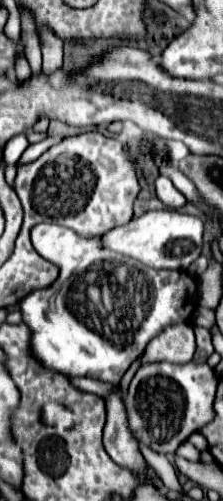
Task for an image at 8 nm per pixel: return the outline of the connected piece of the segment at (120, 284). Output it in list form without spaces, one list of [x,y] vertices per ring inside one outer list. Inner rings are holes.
[[[53,223],[35,225],[31,229],[31,243],[43,259],[55,263],[61,269],[57,283],[53,283],[47,289],[37,289],[21,301],[23,323],[31,331],[31,339],[29,339],[31,355],[45,369],[51,369],[65,377],[91,377],[91,379],[109,383],[113,387],[113,391],[105,397],[107,423],[105,423],[103,445],[115,463],[133,467],[137,473],[141,473],[141,469],[145,467],[145,459],[139,453],[137,439],[133,437],[133,433],[129,429],[125,405],[115,387],[119,387],[123,373],[145,351],[147,343],[151,341],[151,337],[155,337],[155,333],[159,333],[159,329],[165,329],[167,325],[173,325],[179,321],[191,321],[191,315],[197,307],[195,277],[189,275],[187,271],[165,271],[165,269],[147,267],[131,257],[123,257],[121,253],[107,249],[99,235],[97,237],[79,237],[79,233],[75,233],[73,229],[59,227]],[[103,289],[111,291],[109,301],[105,301]]]

